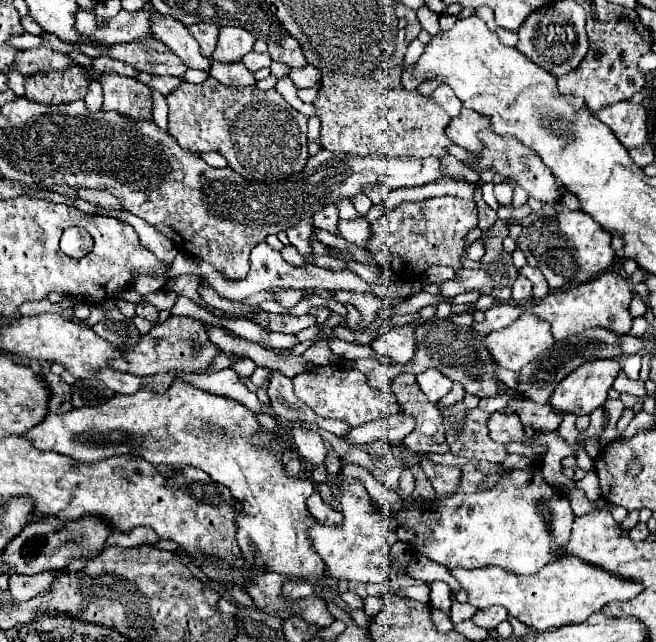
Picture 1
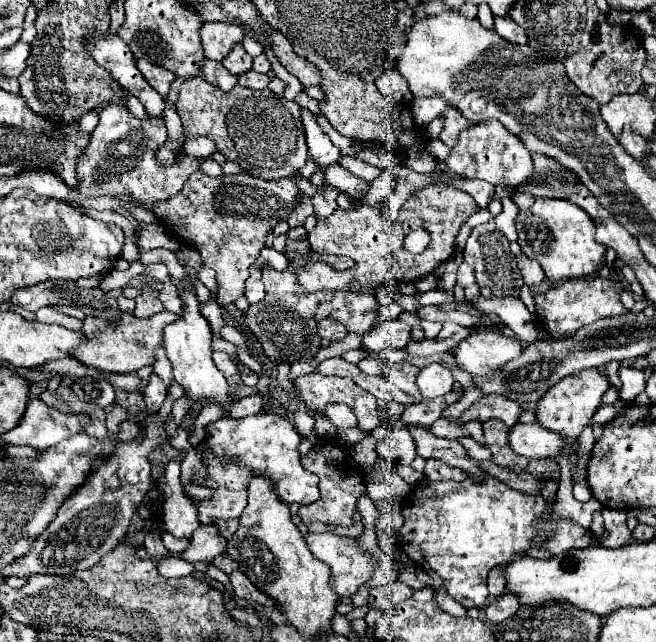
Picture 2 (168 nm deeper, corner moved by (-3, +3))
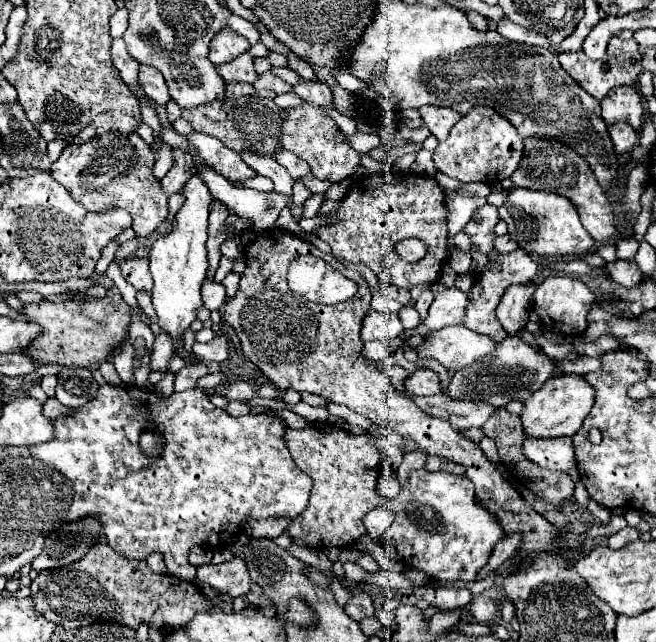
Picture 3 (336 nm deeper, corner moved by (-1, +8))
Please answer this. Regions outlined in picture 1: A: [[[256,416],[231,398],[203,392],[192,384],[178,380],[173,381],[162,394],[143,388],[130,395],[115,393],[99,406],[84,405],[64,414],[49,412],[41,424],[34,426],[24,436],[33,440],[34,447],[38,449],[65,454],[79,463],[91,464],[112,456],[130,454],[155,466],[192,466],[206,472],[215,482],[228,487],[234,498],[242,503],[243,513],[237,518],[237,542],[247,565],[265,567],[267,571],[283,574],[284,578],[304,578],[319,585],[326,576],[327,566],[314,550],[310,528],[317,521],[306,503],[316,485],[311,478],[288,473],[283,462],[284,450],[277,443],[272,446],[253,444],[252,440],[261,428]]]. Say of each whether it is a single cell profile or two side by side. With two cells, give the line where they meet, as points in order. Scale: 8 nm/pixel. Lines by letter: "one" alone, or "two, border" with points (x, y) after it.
A: one

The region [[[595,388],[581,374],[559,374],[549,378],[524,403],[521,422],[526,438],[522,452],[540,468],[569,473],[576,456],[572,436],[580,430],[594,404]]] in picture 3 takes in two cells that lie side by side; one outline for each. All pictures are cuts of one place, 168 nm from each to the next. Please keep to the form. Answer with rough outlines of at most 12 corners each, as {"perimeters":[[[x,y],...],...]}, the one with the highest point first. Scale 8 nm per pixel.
{"perimeters":[[[581,374],[549,378],[524,403],[532,439],[572,438],[594,404]],[[572,438],[532,439],[522,452],[540,468],[569,473]]]}

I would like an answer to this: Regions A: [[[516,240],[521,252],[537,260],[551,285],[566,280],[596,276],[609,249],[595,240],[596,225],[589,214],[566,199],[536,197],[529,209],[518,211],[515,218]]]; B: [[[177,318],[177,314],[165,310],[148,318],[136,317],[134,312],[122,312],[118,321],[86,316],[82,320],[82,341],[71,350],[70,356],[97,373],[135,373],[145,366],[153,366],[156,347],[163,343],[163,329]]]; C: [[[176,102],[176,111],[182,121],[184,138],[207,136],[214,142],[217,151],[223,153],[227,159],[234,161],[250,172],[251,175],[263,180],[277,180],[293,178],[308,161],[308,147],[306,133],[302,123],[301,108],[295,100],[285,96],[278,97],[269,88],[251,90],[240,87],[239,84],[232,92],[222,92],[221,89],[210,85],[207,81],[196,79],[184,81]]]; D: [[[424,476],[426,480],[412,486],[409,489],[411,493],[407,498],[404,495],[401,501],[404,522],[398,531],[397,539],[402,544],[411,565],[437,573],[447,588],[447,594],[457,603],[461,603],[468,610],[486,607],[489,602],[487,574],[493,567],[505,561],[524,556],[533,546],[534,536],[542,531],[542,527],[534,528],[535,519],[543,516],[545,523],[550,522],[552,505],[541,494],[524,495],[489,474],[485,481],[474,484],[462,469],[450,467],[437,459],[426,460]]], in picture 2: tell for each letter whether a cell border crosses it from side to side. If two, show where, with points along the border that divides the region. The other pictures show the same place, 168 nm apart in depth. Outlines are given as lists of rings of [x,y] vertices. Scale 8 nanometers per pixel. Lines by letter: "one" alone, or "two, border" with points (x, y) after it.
A: one
B: one
C: one
D: two, border (467, 478), (459, 481), (426, 480)

